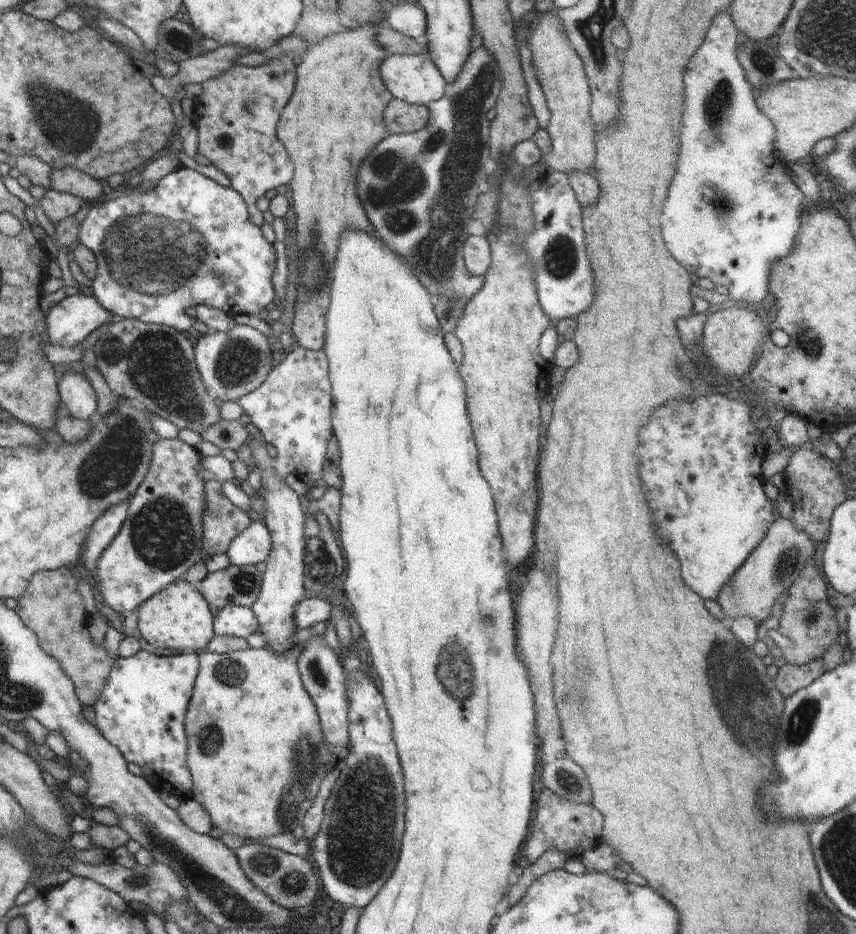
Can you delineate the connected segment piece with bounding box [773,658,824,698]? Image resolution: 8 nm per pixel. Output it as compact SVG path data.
M823 658L810 660L804 665L784 664L779 673L773 678L774 684L782 697L788 698L794 692L806 688L824 674Z

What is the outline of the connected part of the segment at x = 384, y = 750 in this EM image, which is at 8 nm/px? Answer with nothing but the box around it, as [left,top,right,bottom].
[310,670,404,910]

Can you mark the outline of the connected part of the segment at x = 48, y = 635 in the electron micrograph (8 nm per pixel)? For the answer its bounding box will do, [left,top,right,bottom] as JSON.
[16,568,114,708]

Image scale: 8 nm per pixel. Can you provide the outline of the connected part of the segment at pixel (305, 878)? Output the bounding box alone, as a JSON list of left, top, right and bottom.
[234,841,318,910]

